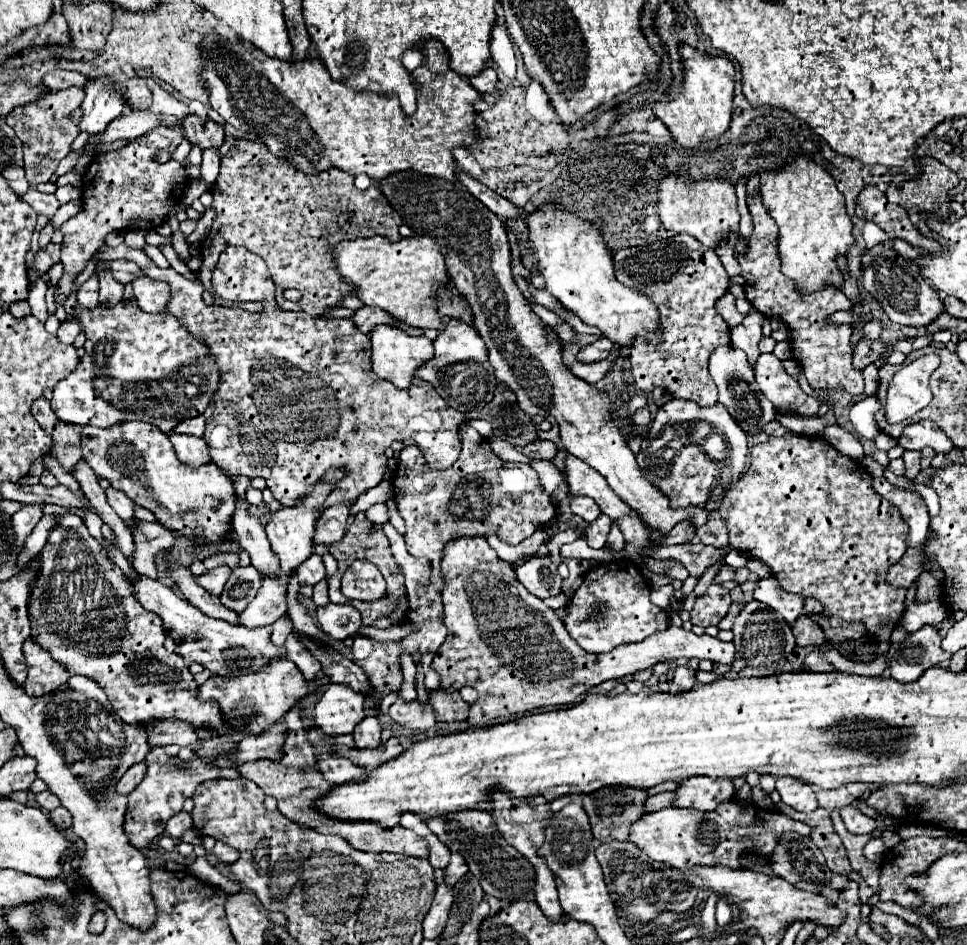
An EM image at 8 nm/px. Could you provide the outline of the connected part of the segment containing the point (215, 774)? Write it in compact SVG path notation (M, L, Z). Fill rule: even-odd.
M162 748L150 750L150 754L146 756L146 764L148 764L148 772L144 780L134 788L134 792L128 794L130 804L126 812L124 830L134 848L148 848L158 836L162 836L166 822L182 810L184 800L194 794L200 782L212 778L230 778L230 780L240 778L240 774L234 768L210 766L202 758L192 758L186 762L180 760L178 756L168 756Z

